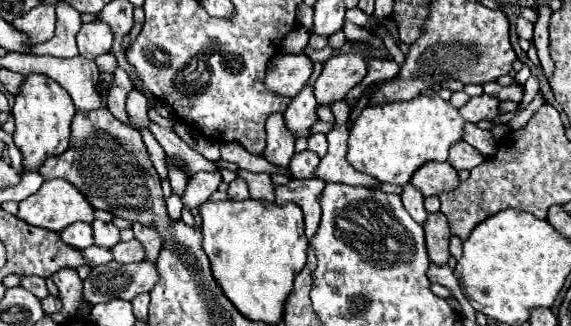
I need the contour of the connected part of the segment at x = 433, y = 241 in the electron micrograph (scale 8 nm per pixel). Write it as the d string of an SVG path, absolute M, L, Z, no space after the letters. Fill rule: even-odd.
M441 212L429 214L423 228L425 228L425 242L427 242L429 260L437 266L445 266L449 260L449 238L451 238L445 214L441 214Z

